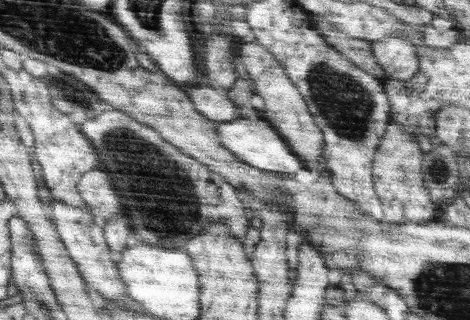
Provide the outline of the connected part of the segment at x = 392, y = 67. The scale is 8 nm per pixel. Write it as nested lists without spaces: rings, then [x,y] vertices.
[[[395,34],[371,43],[376,63],[385,71],[385,79],[407,81],[418,71],[420,56],[412,42]]]

